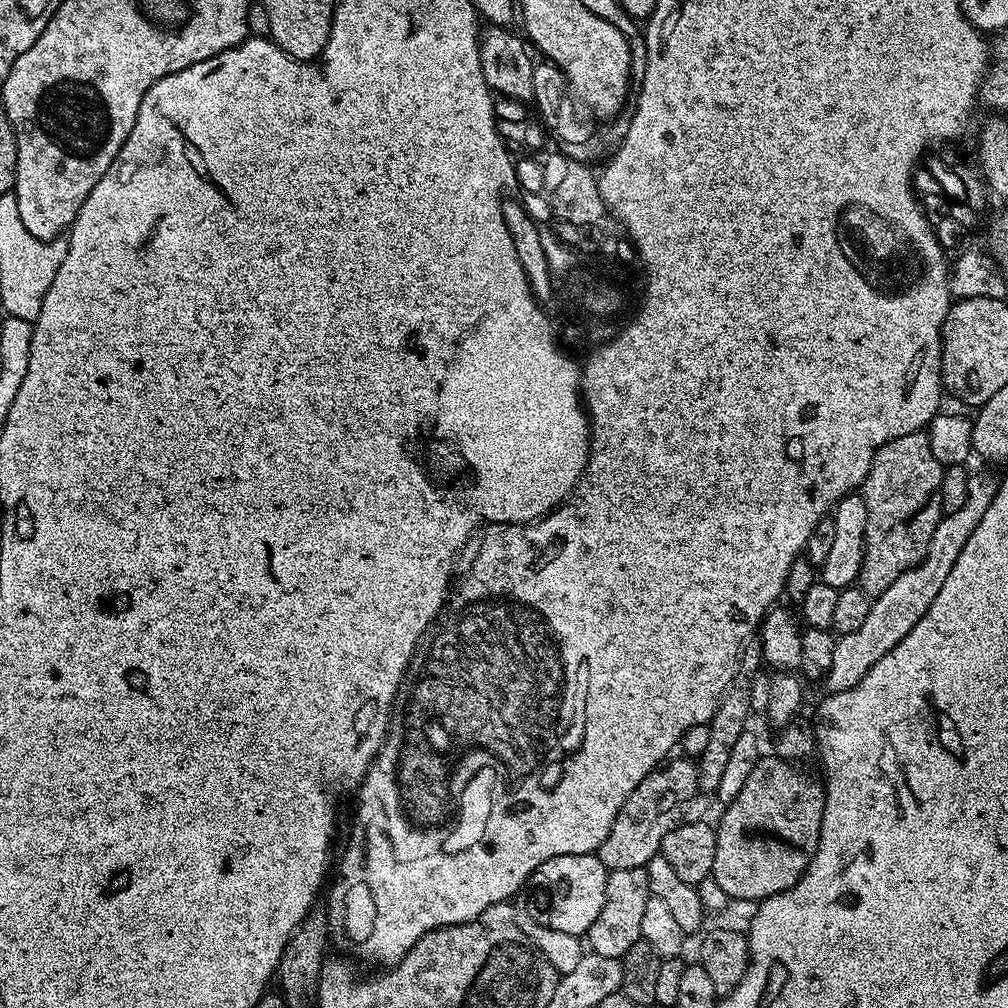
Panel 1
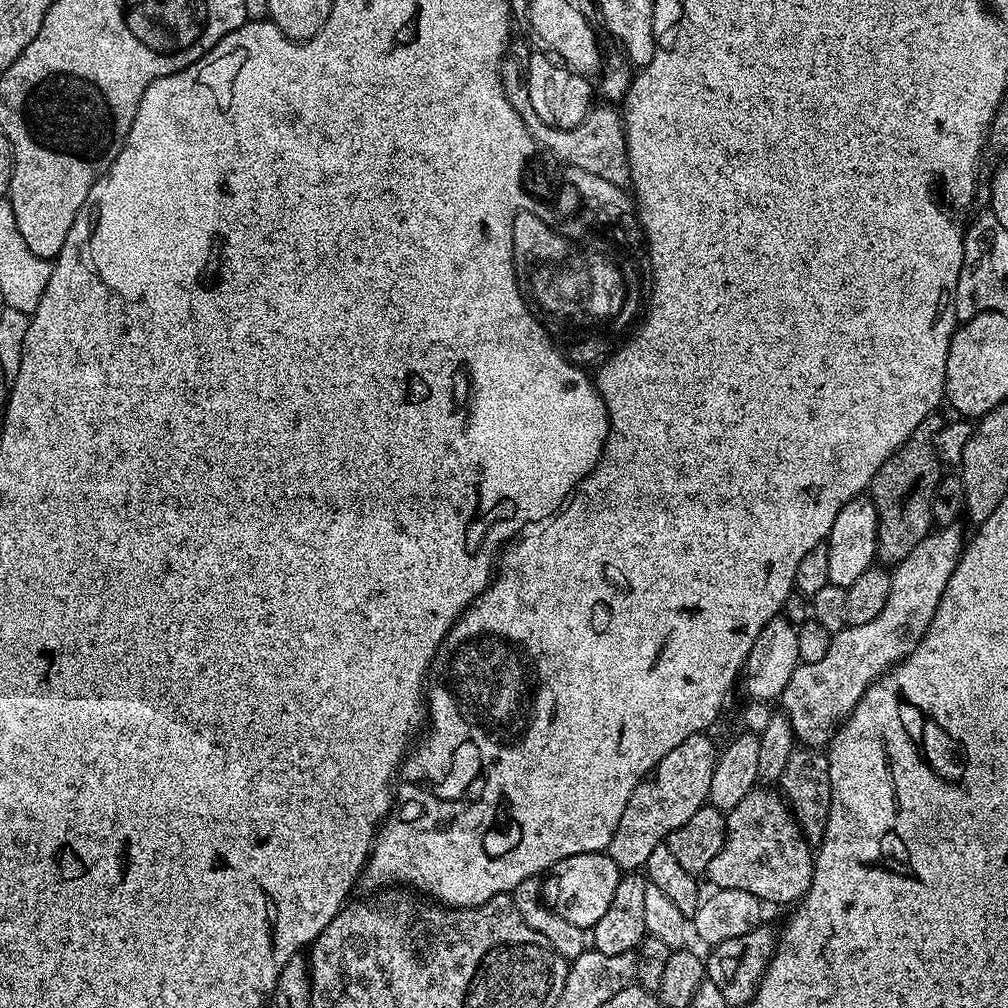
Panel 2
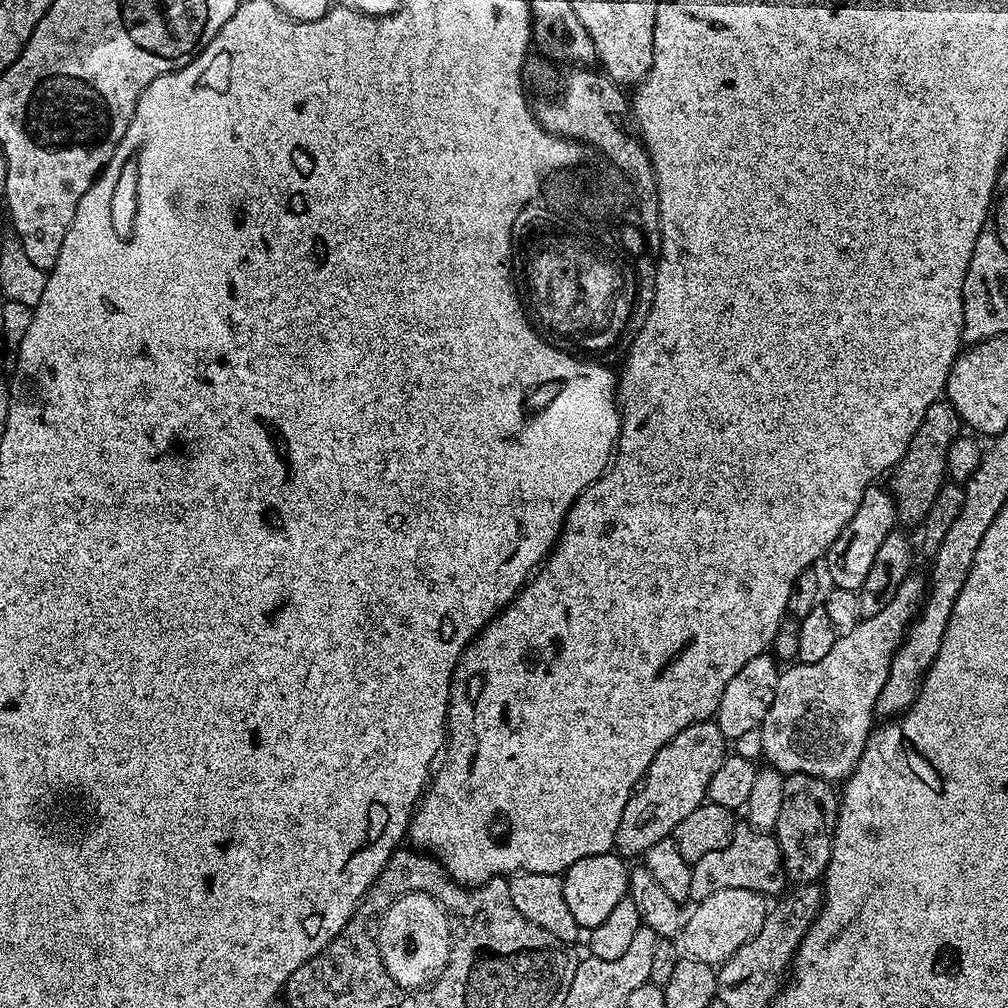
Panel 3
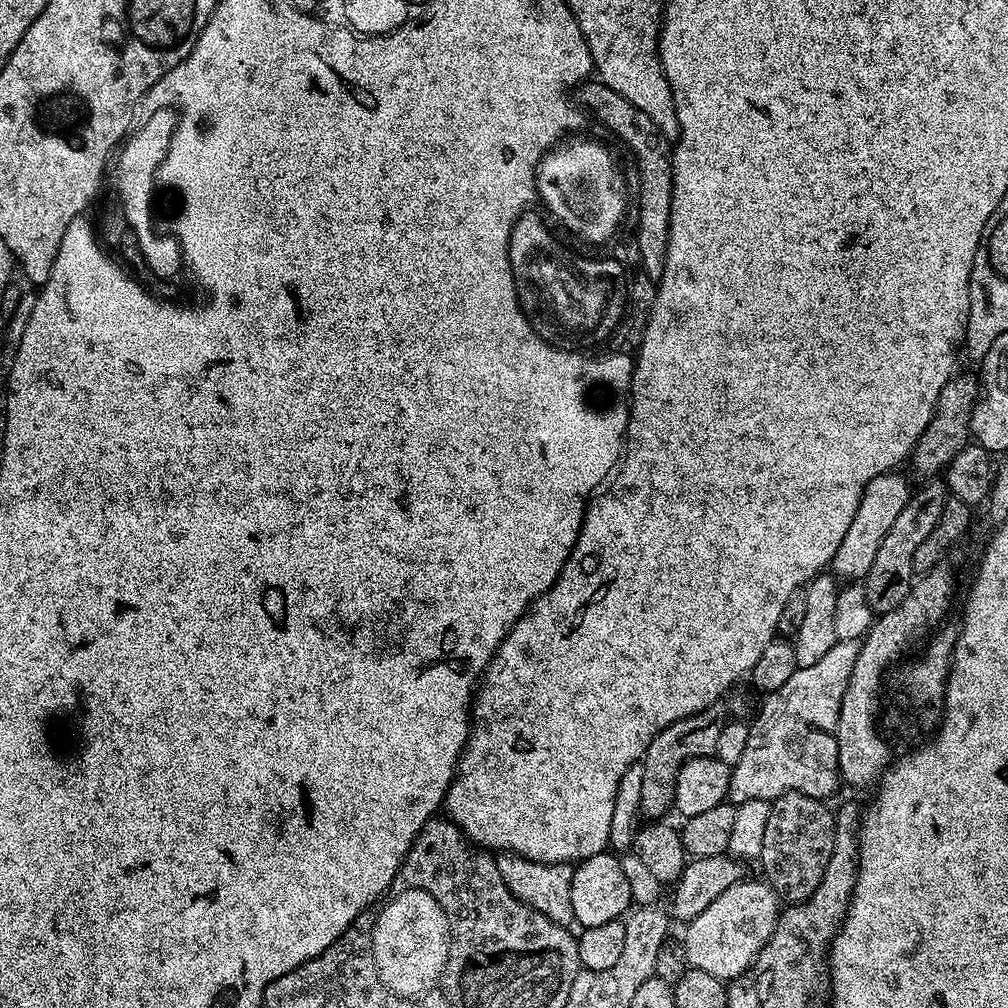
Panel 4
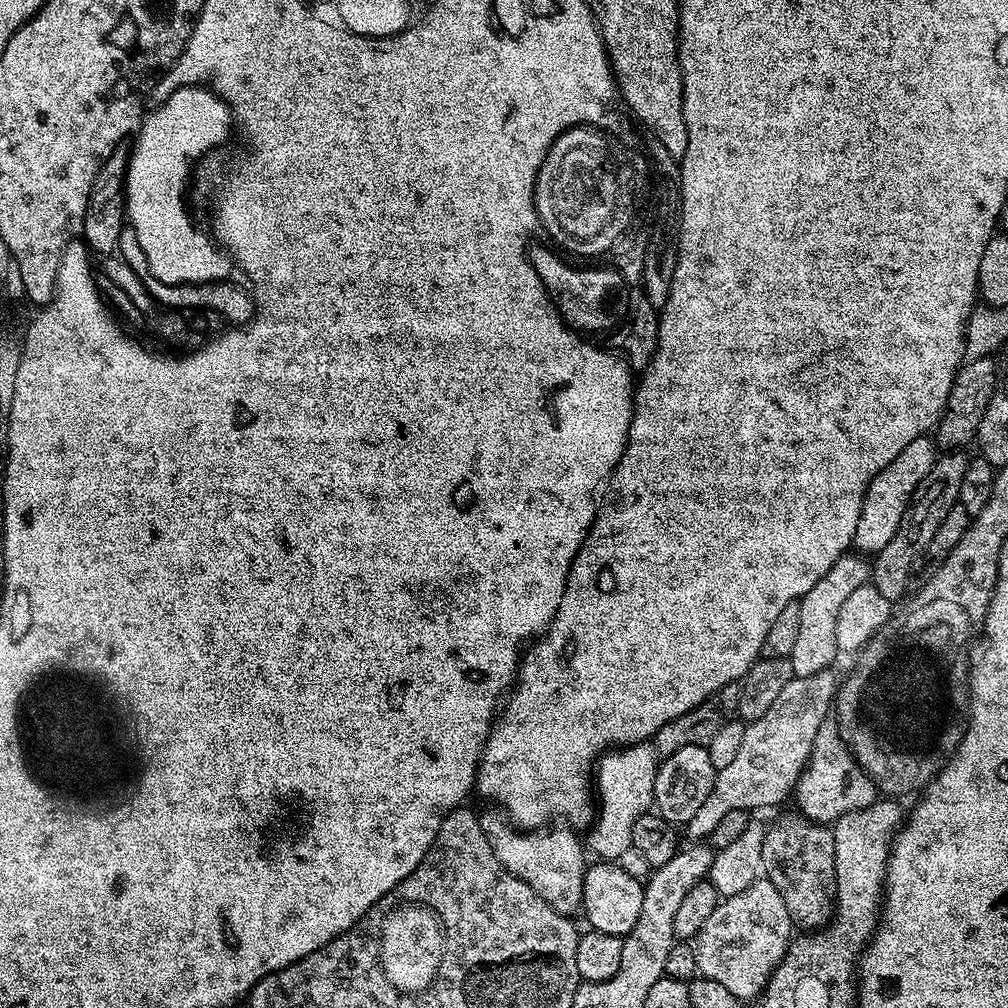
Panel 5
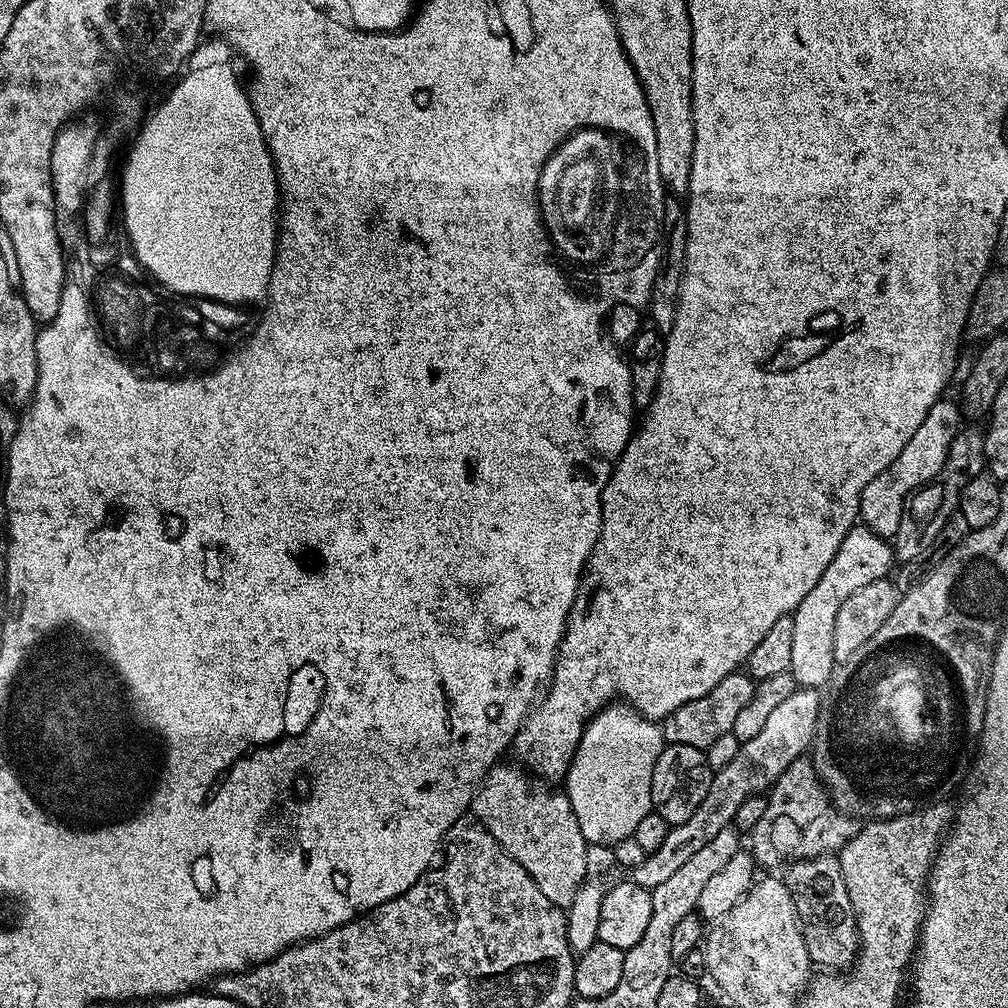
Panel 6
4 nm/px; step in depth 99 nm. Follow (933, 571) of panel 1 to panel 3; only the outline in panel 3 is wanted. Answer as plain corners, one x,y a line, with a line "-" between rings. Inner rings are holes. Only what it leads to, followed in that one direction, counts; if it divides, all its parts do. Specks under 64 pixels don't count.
916,575
906,577
898,586
898,594
880,613
863,617
854,630
839,633
834,647
819,662
796,662
781,671
774,702
759,727
762,756
771,767
785,774
801,772
829,782
847,780
874,727
872,716
886,686
892,657
924,603
926,580

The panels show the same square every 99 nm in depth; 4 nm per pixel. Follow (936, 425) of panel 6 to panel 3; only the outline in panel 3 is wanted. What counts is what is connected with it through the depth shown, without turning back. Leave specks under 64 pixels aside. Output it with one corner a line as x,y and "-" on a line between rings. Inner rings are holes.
887,487
868,488
866,494
862,494
858,510
854,510
854,518
846,522
846,526
838,534
838,538
834,538
826,553
828,576
832,579
831,587
859,593
862,582
866,582
866,574
870,574
870,566
874,562
874,557
878,555
882,542
886,542
886,538
897,524
896,503
892,500
892,494

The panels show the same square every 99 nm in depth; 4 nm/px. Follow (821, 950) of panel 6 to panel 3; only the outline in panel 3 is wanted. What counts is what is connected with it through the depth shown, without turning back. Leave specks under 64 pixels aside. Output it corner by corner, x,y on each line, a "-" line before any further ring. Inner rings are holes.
793,772
784,777
785,798
774,835
784,859
784,872
796,884
819,881
828,869
838,811
838,792
832,788
829,781
810,774

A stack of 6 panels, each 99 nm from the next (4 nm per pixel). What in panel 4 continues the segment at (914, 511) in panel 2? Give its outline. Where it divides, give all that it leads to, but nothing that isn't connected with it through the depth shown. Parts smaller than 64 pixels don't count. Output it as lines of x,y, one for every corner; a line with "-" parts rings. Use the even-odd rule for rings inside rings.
953,374
942,386
942,394
938,394
938,402
926,430
922,430
922,438
918,438
912,447
910,464
920,472
925,472
925,477
932,478
943,473
950,462
954,462
954,454
962,450
970,442
972,435
972,411
976,401
982,395
982,385
975,375
960,376

